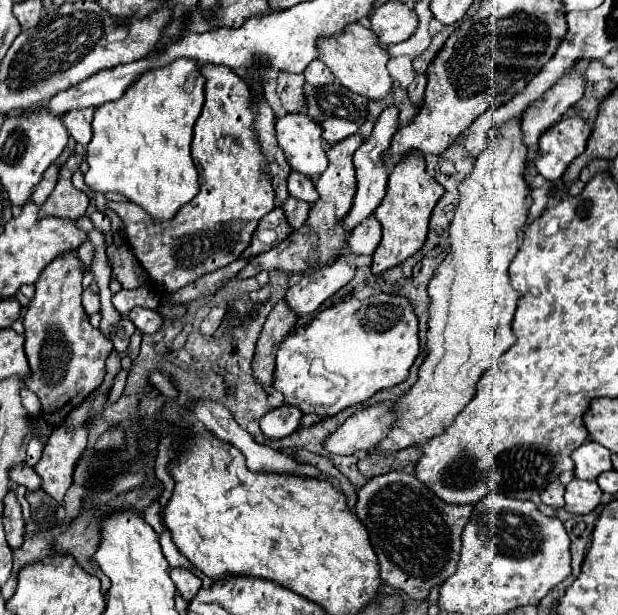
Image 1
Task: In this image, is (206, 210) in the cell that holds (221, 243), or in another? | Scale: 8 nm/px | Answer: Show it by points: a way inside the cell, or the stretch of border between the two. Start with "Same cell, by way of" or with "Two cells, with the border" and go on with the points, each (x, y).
Same cell, by way of (212, 227)

